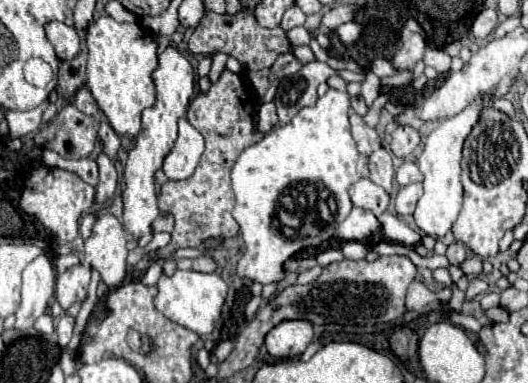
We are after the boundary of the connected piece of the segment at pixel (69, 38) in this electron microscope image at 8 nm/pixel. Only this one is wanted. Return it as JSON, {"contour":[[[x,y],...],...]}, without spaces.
{"contour":[[[48,22],[44,26],[46,30],[46,36],[48,40],[52,42],[54,50],[56,50],[56,56],[64,62],[64,60],[72,60],[80,54],[80,40],[78,40],[78,34],[72,26],[66,26],[62,22]]]}

